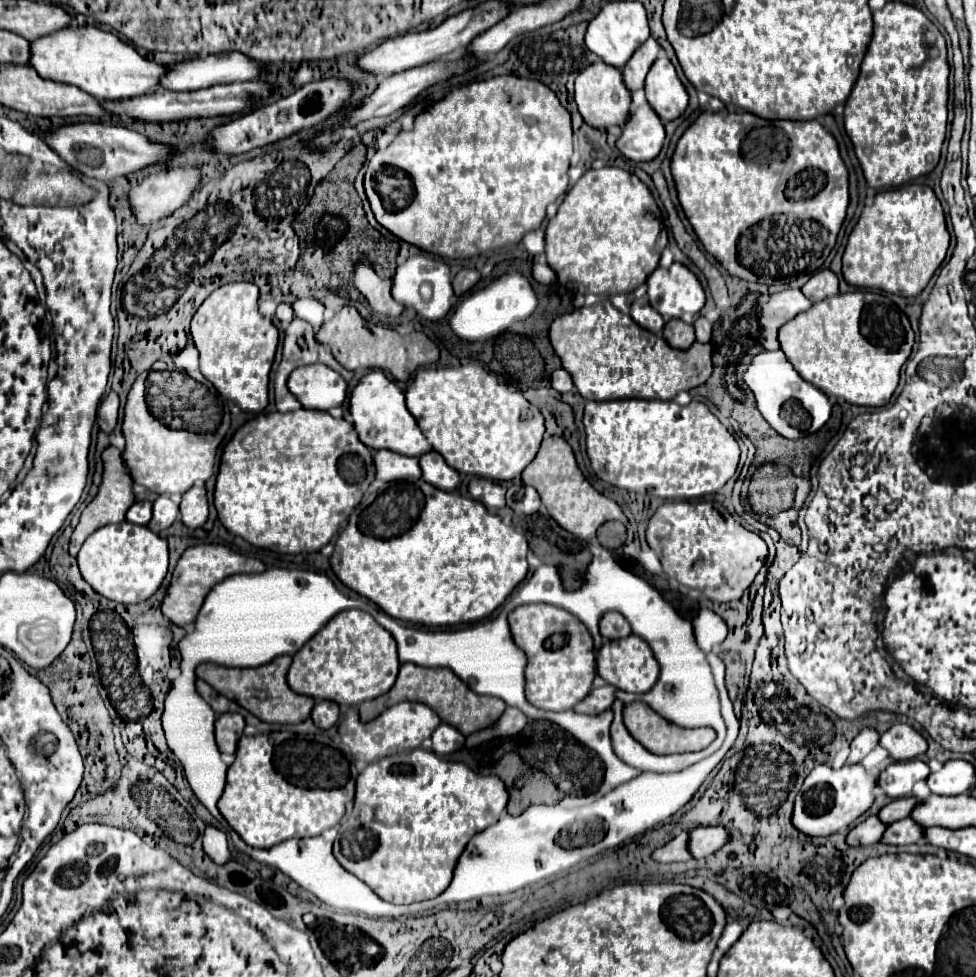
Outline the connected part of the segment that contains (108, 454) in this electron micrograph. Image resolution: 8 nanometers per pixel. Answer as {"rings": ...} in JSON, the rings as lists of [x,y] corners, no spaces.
{"rings":[[[107,447],[103,451],[103,463],[105,463],[105,473],[103,473],[103,483],[101,483],[101,489],[99,493],[95,495],[95,499],[83,509],[81,513],[81,521],[79,525],[75,527],[73,535],[71,535],[71,543],[69,543],[69,553],[75,557],[79,547],[83,545],[83,541],[93,533],[97,531],[99,527],[105,527],[109,523],[121,523],[125,521],[125,513],[127,509],[135,503],[135,493],[133,493],[133,479],[125,467],[125,461],[121,457],[121,451],[117,447]]]}

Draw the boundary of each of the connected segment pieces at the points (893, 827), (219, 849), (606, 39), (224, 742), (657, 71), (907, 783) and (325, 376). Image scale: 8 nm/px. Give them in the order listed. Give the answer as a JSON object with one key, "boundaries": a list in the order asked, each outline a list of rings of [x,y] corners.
{"boundaries":[[[[903,819],[887,825],[887,833],[879,839],[883,845],[911,845],[923,837],[923,827],[919,827],[913,819]]],[[[207,825],[207,827],[205,827],[203,849],[205,849],[205,853],[207,853],[217,865],[223,865],[223,863],[227,863],[227,861],[231,859],[225,833],[221,833],[219,829],[215,829],[213,825]]],[[[613,1],[607,3],[599,15],[589,23],[585,33],[585,45],[589,51],[599,55],[602,61],[613,67],[625,67],[635,49],[649,39],[649,25],[645,7],[639,1]]],[[[239,713],[219,715],[219,719],[215,721],[215,737],[221,753],[235,753],[243,729],[245,729],[245,719]]],[[[659,55],[657,61],[653,63],[645,81],[645,95],[649,105],[665,121],[681,117],[683,111],[687,109],[689,103],[687,89],[677,77],[677,71],[673,63],[667,59],[667,55]]],[[[911,759],[911,761],[903,761],[903,763],[891,763],[879,775],[877,787],[881,787],[887,797],[899,799],[899,797],[911,795],[913,783],[925,779],[927,775],[929,775],[929,767],[919,759]]],[[[305,365],[295,369],[287,381],[289,391],[305,409],[329,411],[347,399],[345,379],[327,365]]]]}

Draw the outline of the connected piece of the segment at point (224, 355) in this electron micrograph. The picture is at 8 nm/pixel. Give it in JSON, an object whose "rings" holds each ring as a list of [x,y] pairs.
{"rings":[[[229,283],[219,289],[215,289],[203,305],[197,309],[191,321],[191,337],[195,341],[195,347],[201,355],[201,373],[207,381],[215,385],[215,389],[225,397],[235,401],[243,411],[261,413],[267,407],[267,393],[269,393],[269,373],[275,359],[277,343],[279,343],[279,331],[277,327],[265,319],[257,309],[259,291],[253,283]]]}

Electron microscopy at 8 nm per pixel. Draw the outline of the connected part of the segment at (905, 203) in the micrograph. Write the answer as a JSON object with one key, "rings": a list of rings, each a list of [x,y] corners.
{"rings":[[[905,185],[877,193],[871,207],[865,207],[849,235],[842,257],[842,275],[849,285],[881,289],[901,297],[917,297],[943,263],[949,249],[945,213],[927,185]]]}

